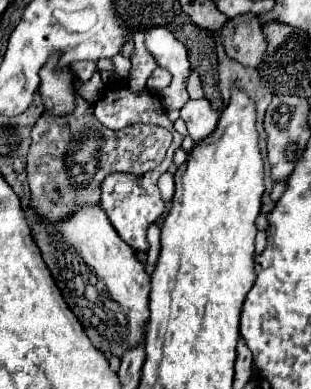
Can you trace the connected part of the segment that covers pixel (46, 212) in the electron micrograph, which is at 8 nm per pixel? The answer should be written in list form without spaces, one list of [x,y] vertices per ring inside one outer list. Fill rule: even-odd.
[[[75,94],[73,114],[65,114],[57,118],[57,116],[51,116],[49,112],[43,112],[31,130],[31,140],[33,142],[27,154],[27,178],[29,178],[29,186],[33,194],[31,208],[41,216],[59,220],[75,212],[75,204],[85,204],[85,202],[99,204],[99,184],[103,182],[107,174],[111,172],[143,174],[159,166],[171,144],[171,134],[165,128],[155,126],[155,124],[133,124],[119,132],[113,132],[105,128],[101,122],[97,122],[93,116],[93,106],[85,102],[79,94]]]

